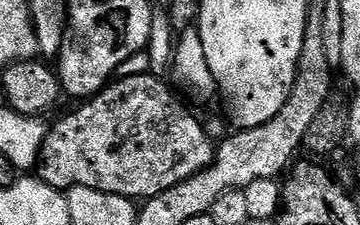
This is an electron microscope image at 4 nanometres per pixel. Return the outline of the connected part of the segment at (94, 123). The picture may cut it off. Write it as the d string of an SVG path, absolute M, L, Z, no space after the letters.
M146 72L112 80L106 89L84 100L76 113L61 118L55 126L52 124L48 128L37 162L38 180L42 184L60 191L93 187L109 195L146 199L157 196L161 191L169 191L169 187L177 187L177 183L185 183L185 179L211 165L216 146L203 130L203 121L195 118L179 102L180 94L159 78L162 76Z

